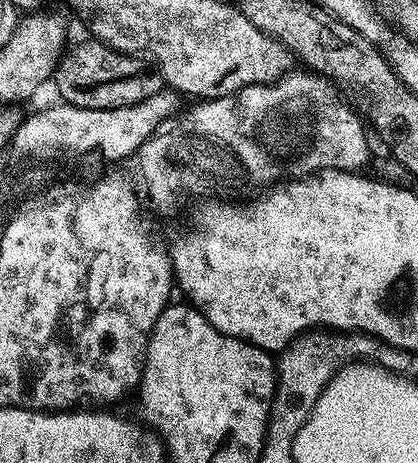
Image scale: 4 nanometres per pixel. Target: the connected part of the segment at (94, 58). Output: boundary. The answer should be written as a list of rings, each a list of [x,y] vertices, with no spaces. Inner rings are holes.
[[[88,40],[75,46],[70,53],[68,50],[53,70],[51,81],[57,84],[57,93],[61,96],[58,98],[64,104],[84,109],[131,107],[135,103],[143,103],[143,99],[155,95],[163,88],[160,73],[150,71],[142,58],[115,51],[99,40]]]

